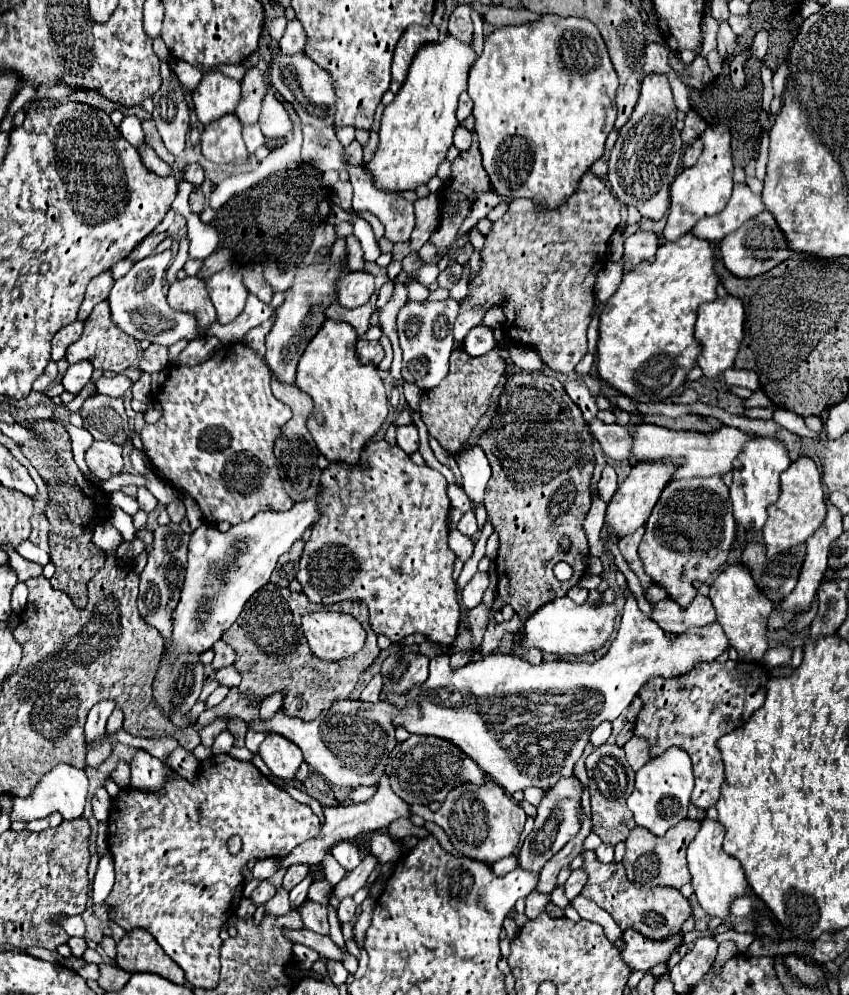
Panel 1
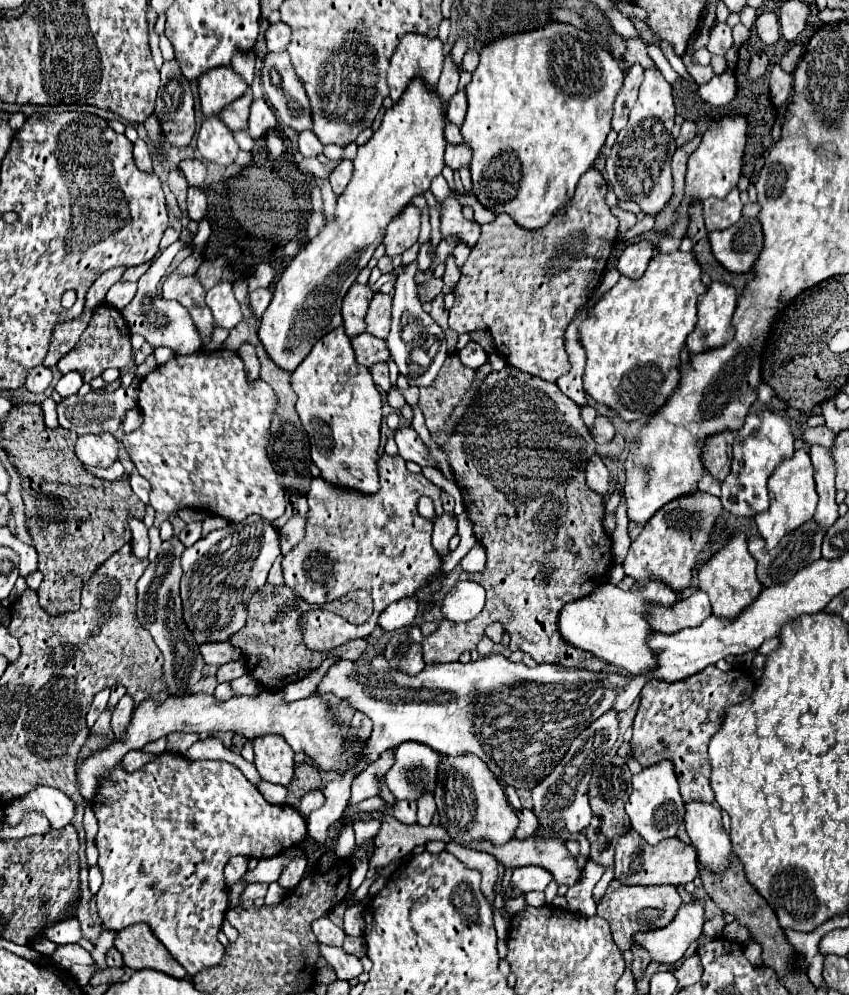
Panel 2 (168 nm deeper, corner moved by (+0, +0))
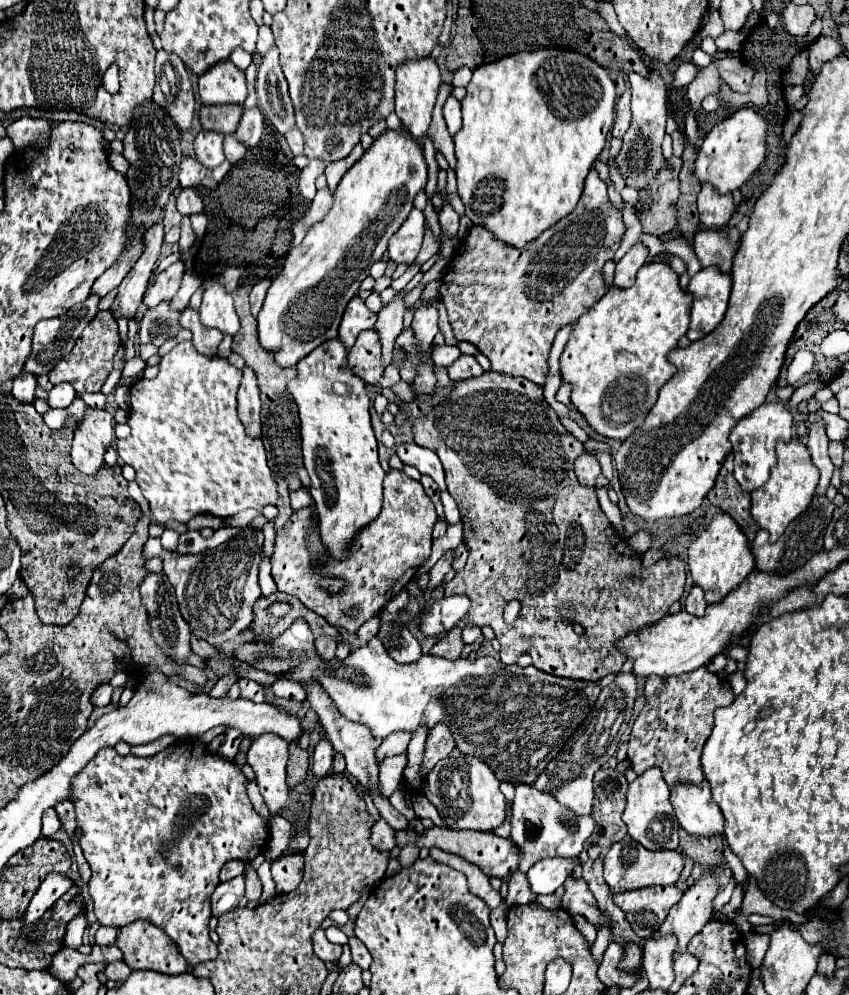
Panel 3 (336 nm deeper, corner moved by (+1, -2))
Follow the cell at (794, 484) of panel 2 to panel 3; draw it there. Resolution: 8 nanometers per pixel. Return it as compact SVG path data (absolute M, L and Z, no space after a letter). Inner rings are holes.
M793 439L789 443L777 443L777 465L771 471L769 483L765 487L761 487L761 491L753 491L751 495L751 515L753 519L759 523L761 529L769 531L769 543L775 543L783 531L787 529L787 525L805 511L805 507L809 507L813 495L815 495L815 487L819 483L819 475L817 475L817 467L813 467L811 459L809 459L809 451L807 447Z

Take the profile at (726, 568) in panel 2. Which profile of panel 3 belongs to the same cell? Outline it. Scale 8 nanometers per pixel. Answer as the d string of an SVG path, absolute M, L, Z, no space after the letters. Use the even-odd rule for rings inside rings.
M719 513L709 523L707 531L703 531L689 547L689 571L695 581L705 591L705 599L709 605L719 603L729 595L733 589L737 589L753 571L755 571L755 559L749 551L747 537L739 529L739 525L727 515Z

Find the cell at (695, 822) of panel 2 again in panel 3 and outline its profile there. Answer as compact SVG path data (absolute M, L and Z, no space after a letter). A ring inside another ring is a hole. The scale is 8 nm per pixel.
M709 781L697 787L679 787L671 791L671 805L679 825L693 837L723 835L723 813L711 797Z

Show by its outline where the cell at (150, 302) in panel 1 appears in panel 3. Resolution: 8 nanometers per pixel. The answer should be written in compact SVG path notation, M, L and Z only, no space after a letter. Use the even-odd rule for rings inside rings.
M204 213L190 216L194 233L198 239L202 239L207 231L208 219Z

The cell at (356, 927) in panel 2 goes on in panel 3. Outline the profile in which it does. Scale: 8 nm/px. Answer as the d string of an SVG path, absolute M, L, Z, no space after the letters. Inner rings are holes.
M351 937L351 939L349 939L349 947L351 947L353 963L357 963L361 969L369 969L369 965L371 965L371 955L369 955L367 947L365 947L357 937Z

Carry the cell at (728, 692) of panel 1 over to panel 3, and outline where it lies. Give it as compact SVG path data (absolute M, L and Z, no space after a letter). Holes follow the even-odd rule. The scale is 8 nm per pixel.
M705 665L683 673L675 677L657 677L651 675L647 677L645 683L645 707L639 713L639 717L633 723L631 729L631 739L629 739L629 749L627 749L627 759L631 761L631 767L637 775L647 771L649 767L659 767L663 771L663 779L667 781L669 789L675 789L681 783L687 785L699 785L703 781L703 769L701 769L701 749L711 733L713 727L713 711L723 705L731 705L735 701L735 693L729 687L727 681L721 681L715 673L711 673Z

